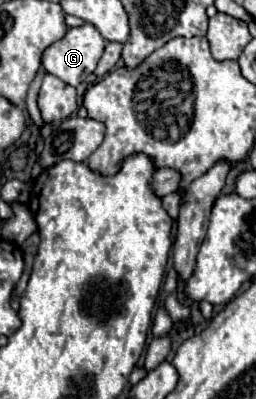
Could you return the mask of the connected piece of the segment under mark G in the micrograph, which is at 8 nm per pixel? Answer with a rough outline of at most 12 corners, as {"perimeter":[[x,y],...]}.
{"perimeter":[[86,22],[44,50],[42,68],[70,86],[96,70],[106,40]]}

